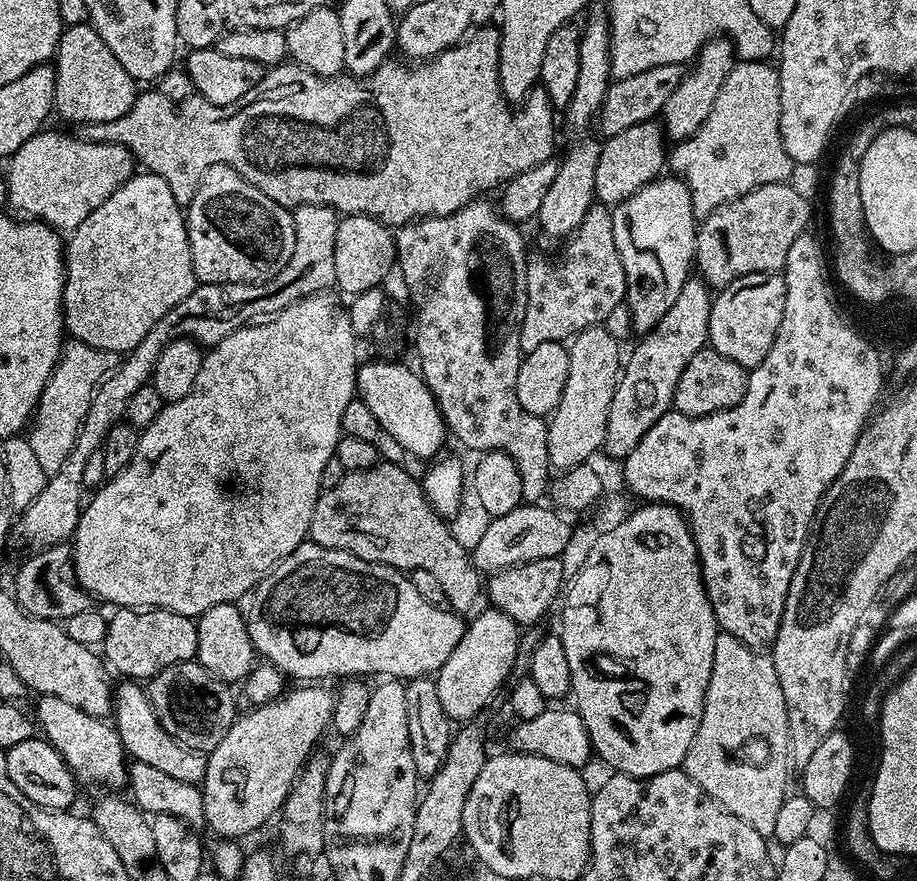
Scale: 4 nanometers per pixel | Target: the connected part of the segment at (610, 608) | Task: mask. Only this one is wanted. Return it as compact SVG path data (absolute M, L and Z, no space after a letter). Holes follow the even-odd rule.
M655 502L645 503L644 508L637 510L629 511L628 518L623 520L618 526L614 526L614 530L609 532L600 532L597 535L597 540L593 542L592 549L588 552L588 557L584 560L584 565L576 572L576 577L572 580L572 585L567 585L566 591L563 593L562 602L564 598L564 625L558 629L558 635L562 646L566 650L566 662L570 662L570 678L572 679L572 691L571 695L576 696L576 704L574 704L575 711L579 712L582 722L584 723L584 729L588 731L588 736L592 740L592 745L594 747L595 753L601 756L606 763L612 767L612 770L615 770L617 773L623 774L625 776L639 776L641 778L645 776L653 776L654 774L662 774L663 772L669 772L671 768L680 768L684 763L686 758L686 750L690 750L690 742L694 742L694 734L698 734L698 722L702 722L702 714L704 713L704 703L706 702L706 690L710 686L710 674L712 673L712 667L714 666L714 642L718 635L718 625L716 622L716 615L712 609L712 604L708 601L708 589L704 587L704 574L700 568L700 553L696 549L696 540L693 536L684 536L684 531L687 530L690 525L686 519L685 513L677 509L672 504L657 504ZM598 620L598 630L590 630L590 621ZM596 654L604 654L606 660L614 656L614 662L610 662L610 672L614 673L614 678L602 678L601 680L594 680L589 676L591 668L596 666Z

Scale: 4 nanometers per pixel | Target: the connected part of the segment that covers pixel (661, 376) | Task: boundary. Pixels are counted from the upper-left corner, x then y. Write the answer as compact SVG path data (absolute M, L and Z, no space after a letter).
M688 279L682 286L682 294L678 294L678 299L674 301L674 306L670 306L670 310L666 310L664 317L650 331L639 337L640 341L638 341L639 339L635 341L636 349L629 356L627 353L626 363L620 373L620 383L616 385L616 393L610 402L602 447L604 452L608 451L616 459L616 462L625 460L630 454L630 450L634 450L634 446L638 446L638 442L642 442L646 432L673 407L672 399L676 393L678 380L682 378L682 372L686 370L686 366L690 366L690 362L699 352L705 351L708 344L708 323L712 306L711 299L706 298L695 280L697 279Z

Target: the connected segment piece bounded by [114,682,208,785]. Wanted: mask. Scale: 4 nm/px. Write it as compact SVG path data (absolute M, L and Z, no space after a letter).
M124 682L121 688L115 689L114 727L120 735L125 753L133 761L154 766L154 770L162 770L162 774L170 774L170 778L178 778L182 782L199 785L203 781L208 766L207 755L187 748L185 744L178 743L173 736L166 734L166 730L162 730L152 709L152 703L148 701L148 693L139 683Z

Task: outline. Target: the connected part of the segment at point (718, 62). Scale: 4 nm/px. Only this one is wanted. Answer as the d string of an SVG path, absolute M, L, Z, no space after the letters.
M713 38L705 41L703 48L696 53L694 63L681 75L680 85L674 94L670 94L662 113L667 135L673 141L687 140L700 129L702 122L706 122L706 114L710 114L710 106L714 106L714 98L718 98L718 90L722 90L726 78L730 78L730 70L736 63L738 53L731 39Z

